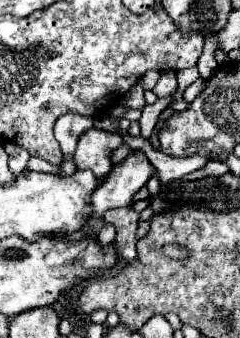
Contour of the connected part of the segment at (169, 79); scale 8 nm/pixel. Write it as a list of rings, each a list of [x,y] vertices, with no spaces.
[[[173,70],[161,72],[161,80],[155,84],[153,94],[155,94],[157,98],[163,98],[163,96],[171,96],[175,90],[177,90],[177,78],[175,78],[175,72],[173,72]]]

